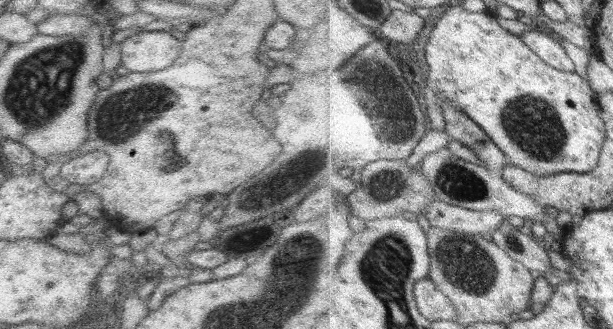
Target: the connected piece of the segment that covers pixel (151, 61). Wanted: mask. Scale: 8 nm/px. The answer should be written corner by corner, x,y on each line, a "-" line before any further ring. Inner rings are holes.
143,31
119,44
119,63
133,73
165,70
180,53
180,42
165,31

